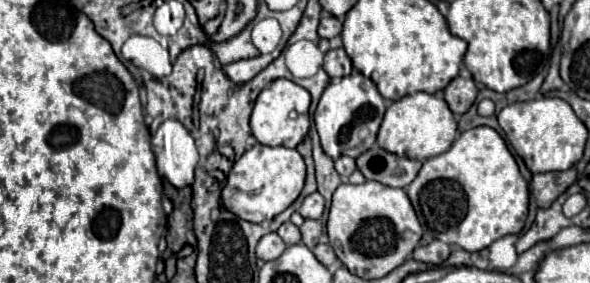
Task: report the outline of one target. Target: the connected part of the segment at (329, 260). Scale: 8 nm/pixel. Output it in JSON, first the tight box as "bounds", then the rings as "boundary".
{"bounds":[313,243,337,267],"boundary":[[[319,243],[315,249],[313,249],[313,255],[325,265],[325,267],[335,267],[335,263],[337,263],[337,257],[335,257],[335,253],[333,253],[333,249],[331,249],[331,245],[325,245],[325,243]]]}

